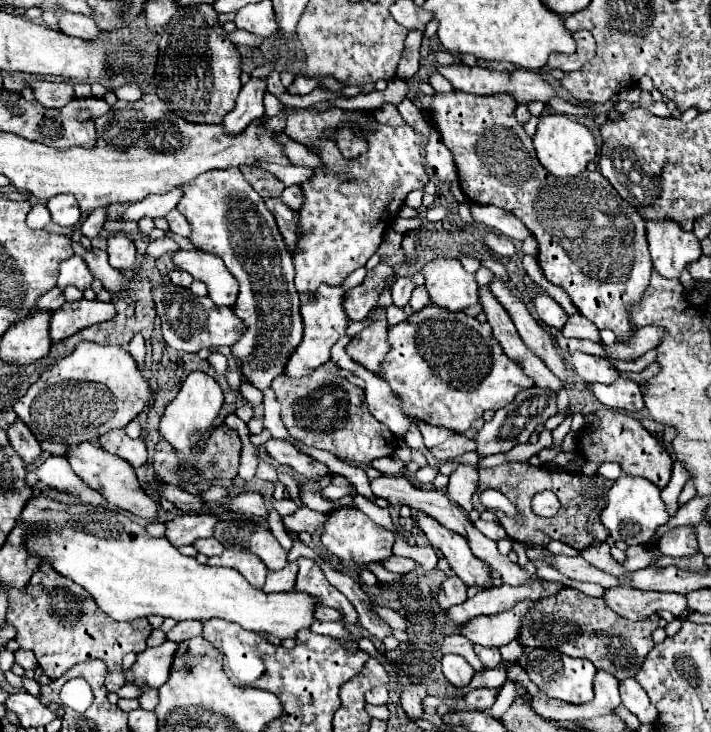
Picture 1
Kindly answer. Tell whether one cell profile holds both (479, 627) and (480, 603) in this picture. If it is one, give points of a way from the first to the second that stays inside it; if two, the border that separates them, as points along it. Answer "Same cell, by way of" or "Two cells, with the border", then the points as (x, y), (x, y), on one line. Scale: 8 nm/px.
Two cells, with the border (462, 627), (478, 616), (505, 612), (507, 609), (513, 608), (514, 604), (520, 600), (532, 599), (536, 601)

